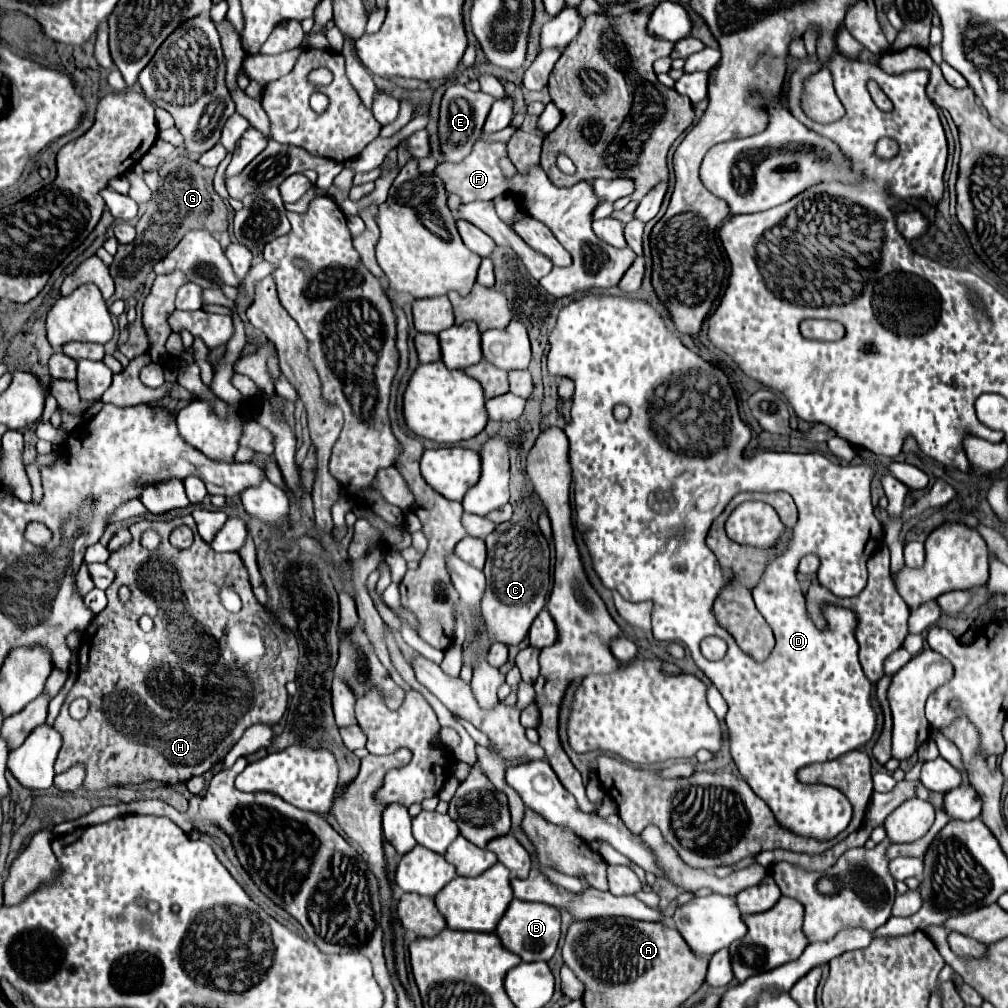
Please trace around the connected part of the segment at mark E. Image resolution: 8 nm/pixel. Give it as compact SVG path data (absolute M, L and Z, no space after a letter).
M451 84L441 100L441 112L439 112L439 148L443 154L443 162L461 162L473 148L473 144L479 140L485 118L491 110L491 104L495 102L493 96L485 92L471 92L463 84Z

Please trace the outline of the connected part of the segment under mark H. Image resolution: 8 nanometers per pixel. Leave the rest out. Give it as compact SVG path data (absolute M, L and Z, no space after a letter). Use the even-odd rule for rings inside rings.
M191 514L169 522L141 520L135 522L129 530L133 534L133 542L113 552L107 560L107 566L115 572L113 584L105 590L109 604L93 618L91 626L87 628L87 648L79 648L79 676L53 724L53 728L63 736L55 772L61 774L73 764L85 764L85 790L105 790L121 784L143 784L147 780L177 784L209 772L213 764L221 762L227 756L227 752L243 736L245 728L253 724L273 726L281 720L287 708L285 684L289 680L295 680L299 656L295 638L275 636L275 630L279 632L277 620L273 620L273 616L265 612L265 608L255 600L249 574L239 554L215 552L199 536ZM181 524L189 526L195 532L195 542L187 550L177 550L169 544L171 530ZM143 530L159 532L161 544L155 550L141 546ZM121 586L127 586L131 590L131 598L127 602L121 602L117 598L117 590ZM223 586L231 586L243 600L243 610L239 614L231 614L223 608L219 598L219 590ZM141 614L149 614L153 618L153 632L143 632L139 628L137 620ZM79 696L87 698L91 706L87 716L77 722L69 716L67 708L69 702ZM219 722L221 734L209 734Z

